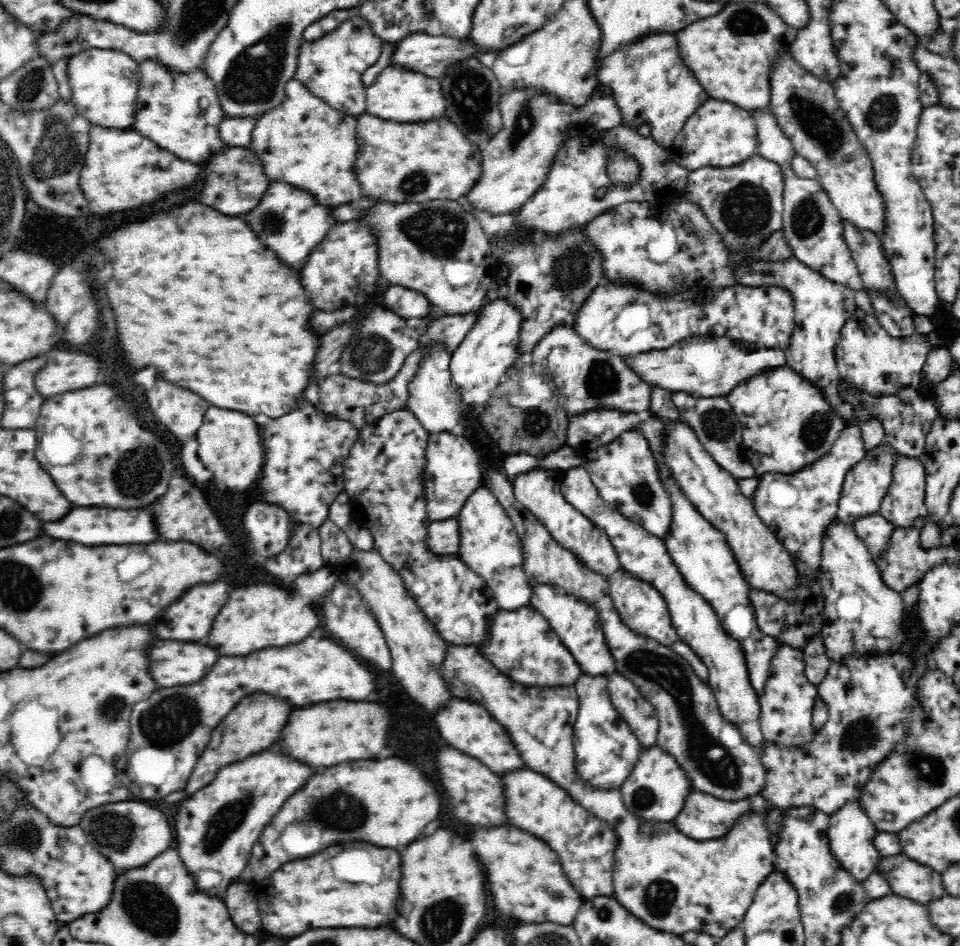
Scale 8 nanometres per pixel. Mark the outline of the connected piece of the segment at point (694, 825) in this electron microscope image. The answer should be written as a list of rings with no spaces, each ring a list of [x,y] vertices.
[[[694,790],[692,795],[688,796],[684,810],[676,816],[673,822],[680,829],[680,832],[685,836],[692,837],[693,840],[717,840],[727,836],[744,816],[767,814],[769,806],[766,798],[762,795],[738,800],[738,802],[729,802],[728,800],[718,800],[715,796]]]

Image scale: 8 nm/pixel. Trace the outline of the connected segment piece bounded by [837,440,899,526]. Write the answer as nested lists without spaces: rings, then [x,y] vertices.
[[[886,440],[878,446],[867,449],[867,455],[847,474],[844,481],[843,496],[840,498],[838,508],[838,519],[840,522],[853,526],[856,520],[866,516],[878,514],[882,506],[884,496],[888,495],[894,476],[894,467],[898,459],[899,452]]]

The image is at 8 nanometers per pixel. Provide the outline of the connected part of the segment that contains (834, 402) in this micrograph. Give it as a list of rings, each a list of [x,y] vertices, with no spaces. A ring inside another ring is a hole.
[[[795,256],[786,262],[757,263],[740,268],[740,284],[748,287],[776,287],[788,292],[794,307],[795,328],[792,332],[788,351],[785,352],[787,366],[802,376],[809,384],[816,386],[832,413],[844,421],[846,426],[854,424],[854,405],[842,399],[841,376],[836,363],[836,346],[844,324],[854,316],[858,309],[854,300],[854,291],[846,285],[832,282],[819,272],[808,268]]]

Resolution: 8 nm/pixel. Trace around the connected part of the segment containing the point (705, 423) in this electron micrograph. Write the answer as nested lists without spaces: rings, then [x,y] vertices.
[[[684,392],[671,394],[674,406],[680,412],[681,420],[696,431],[704,448],[712,454],[716,462],[724,467],[737,481],[755,476],[755,468],[748,464],[741,444],[741,425],[730,408],[727,397],[698,398]]]

